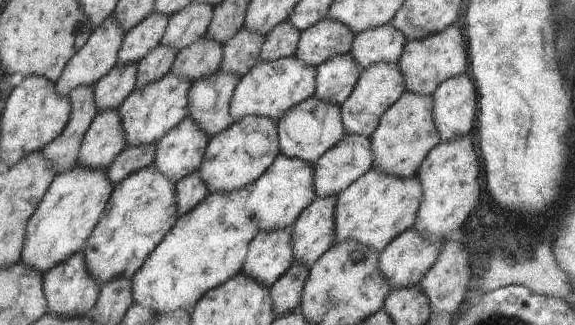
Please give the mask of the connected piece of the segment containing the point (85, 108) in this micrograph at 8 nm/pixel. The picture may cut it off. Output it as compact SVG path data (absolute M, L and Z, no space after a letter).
M78 85L68 97L72 102L72 118L69 124L60 136L42 148L42 154L53 162L57 174L77 164L85 134L99 113L93 86Z

